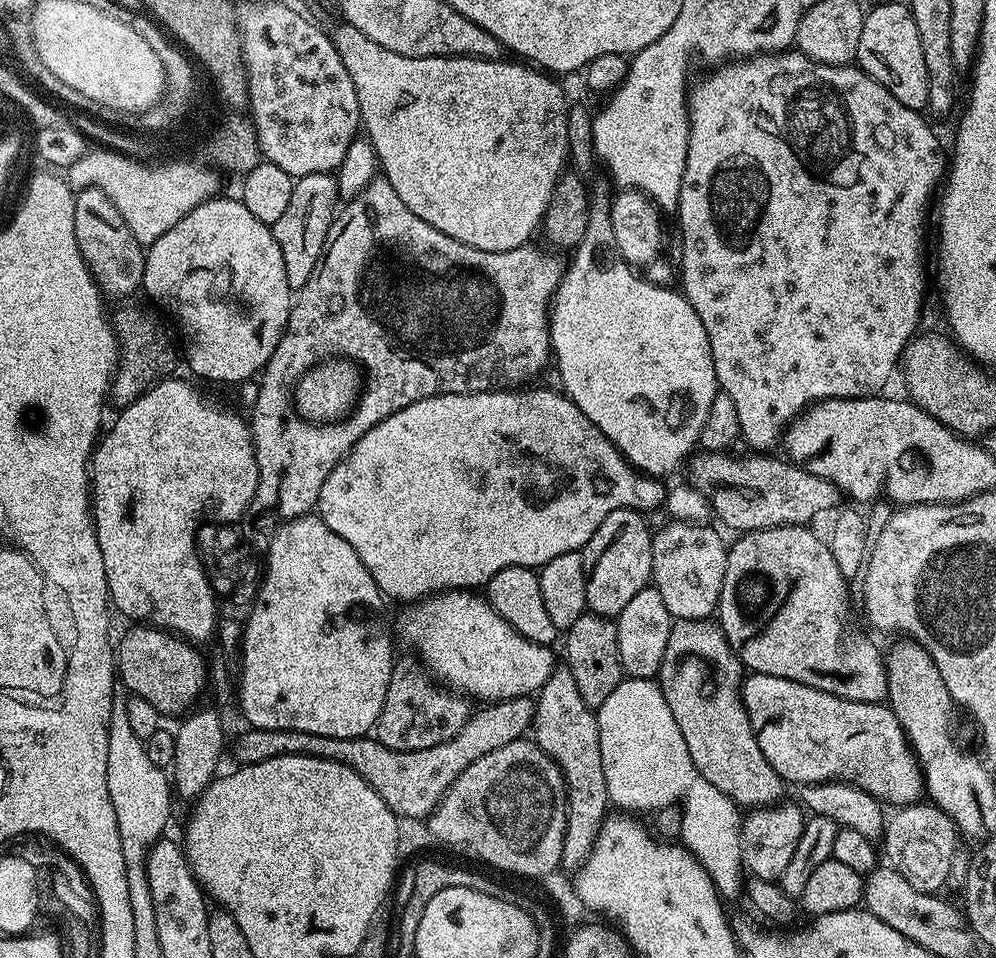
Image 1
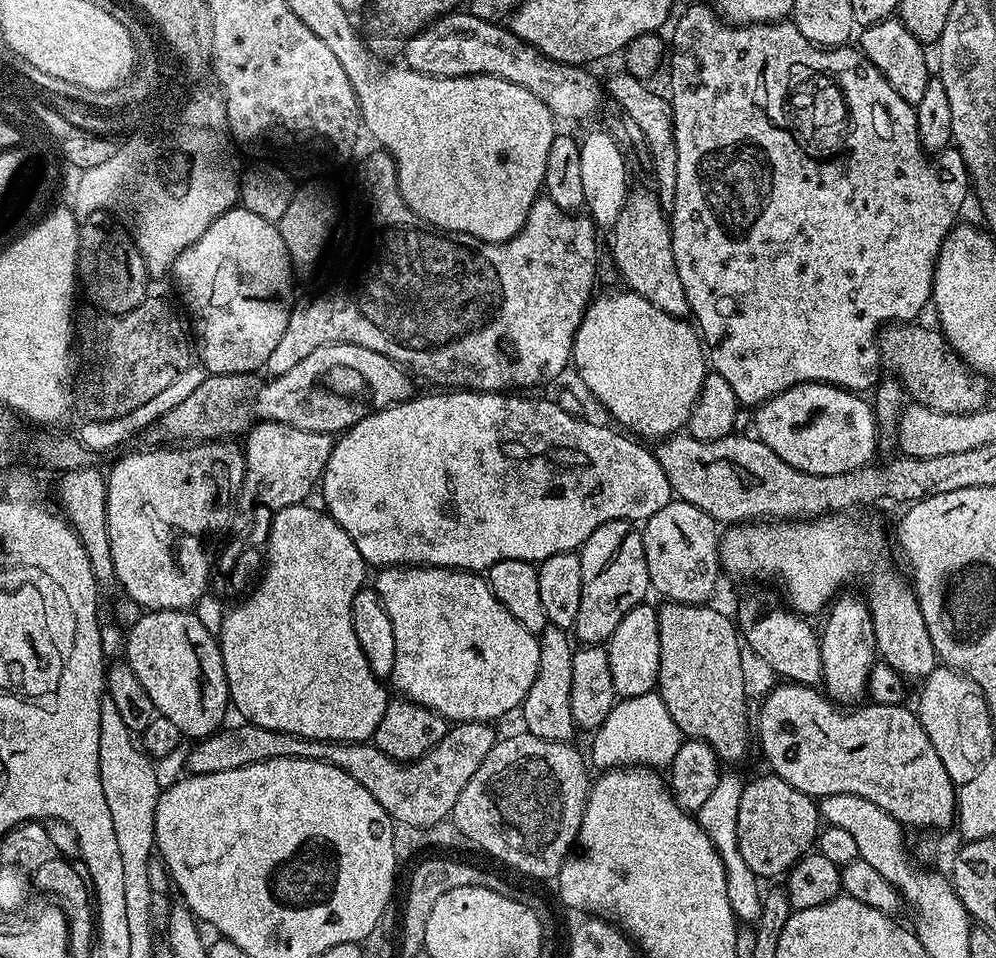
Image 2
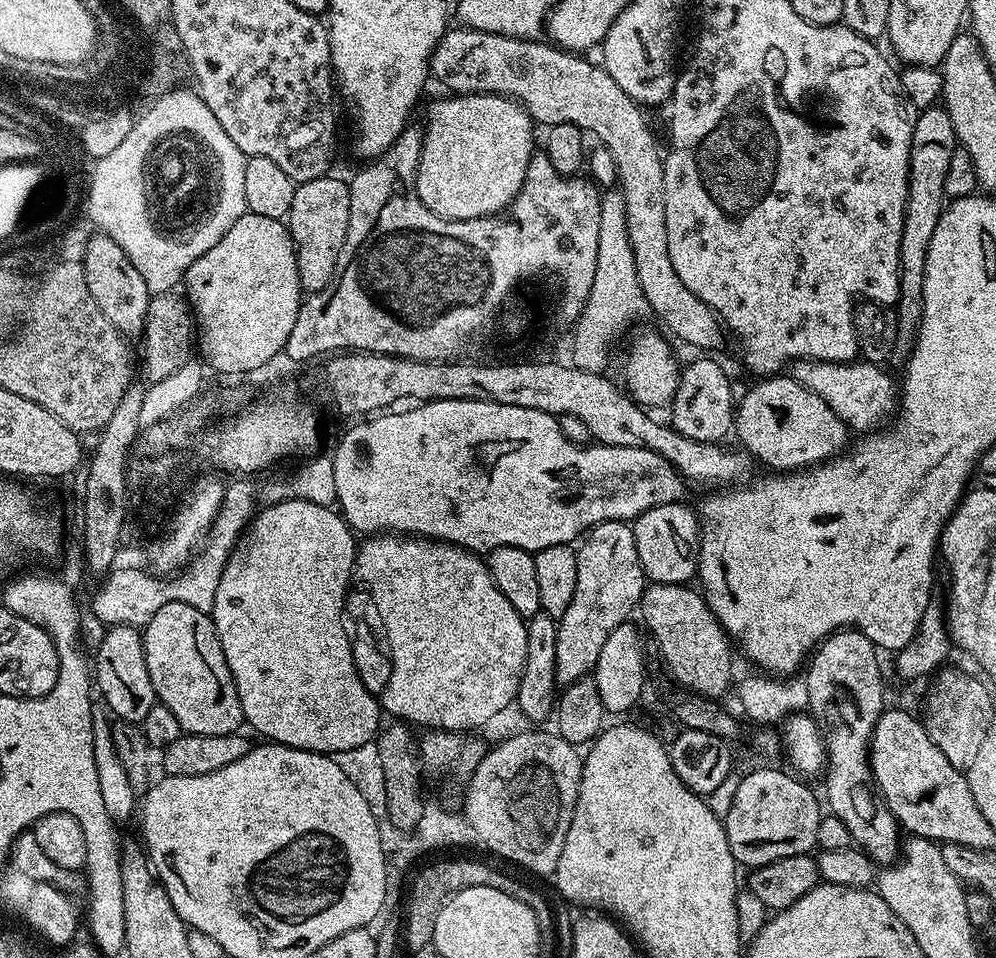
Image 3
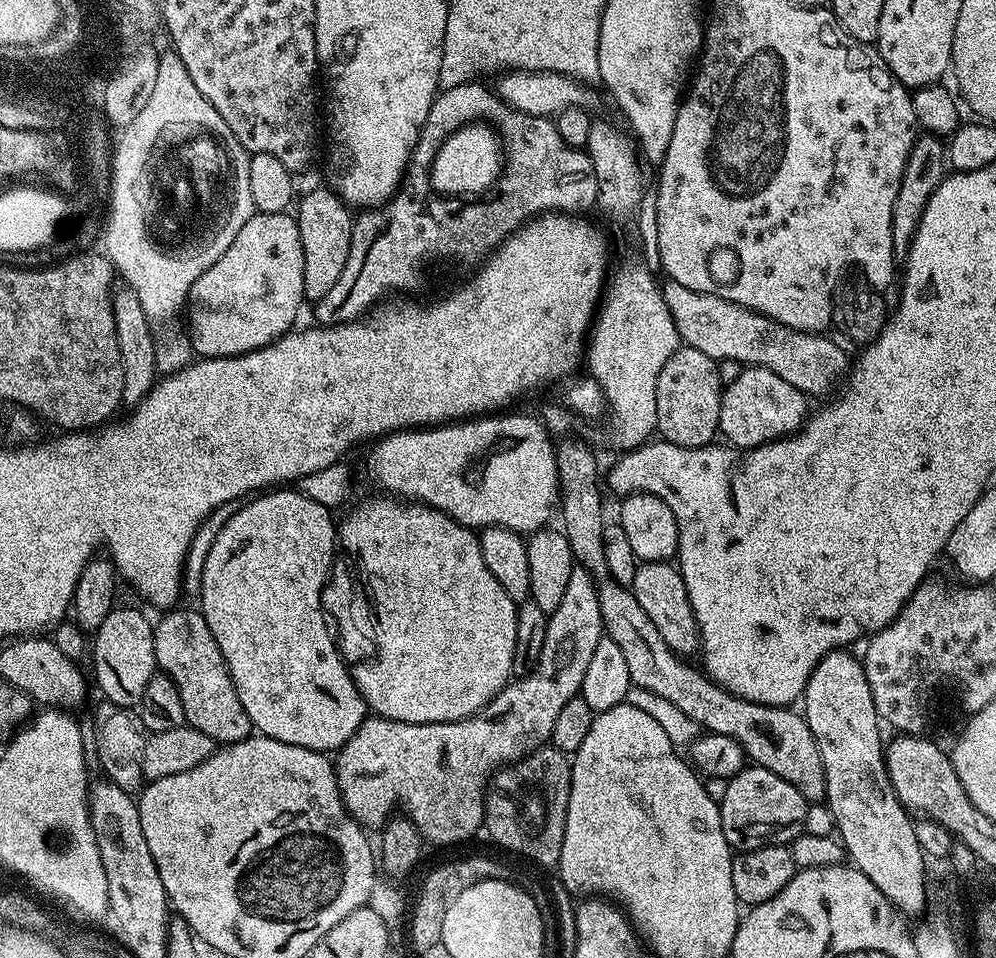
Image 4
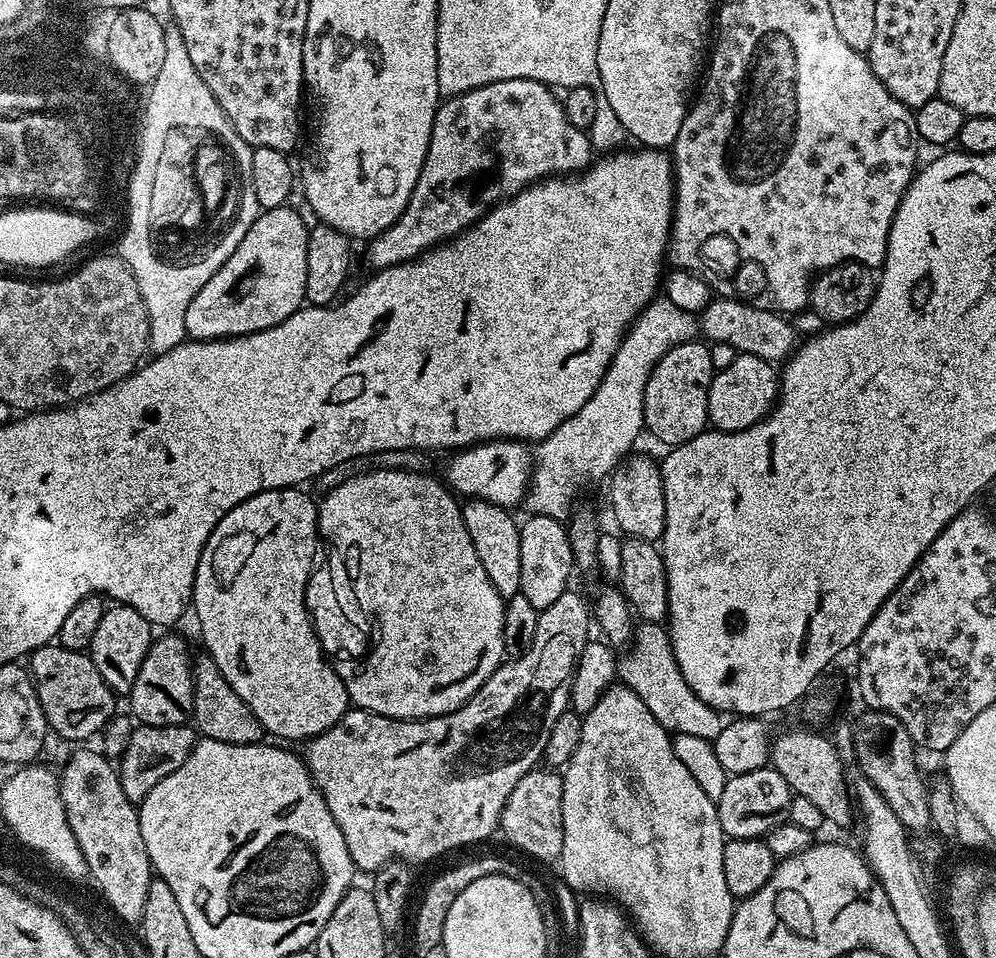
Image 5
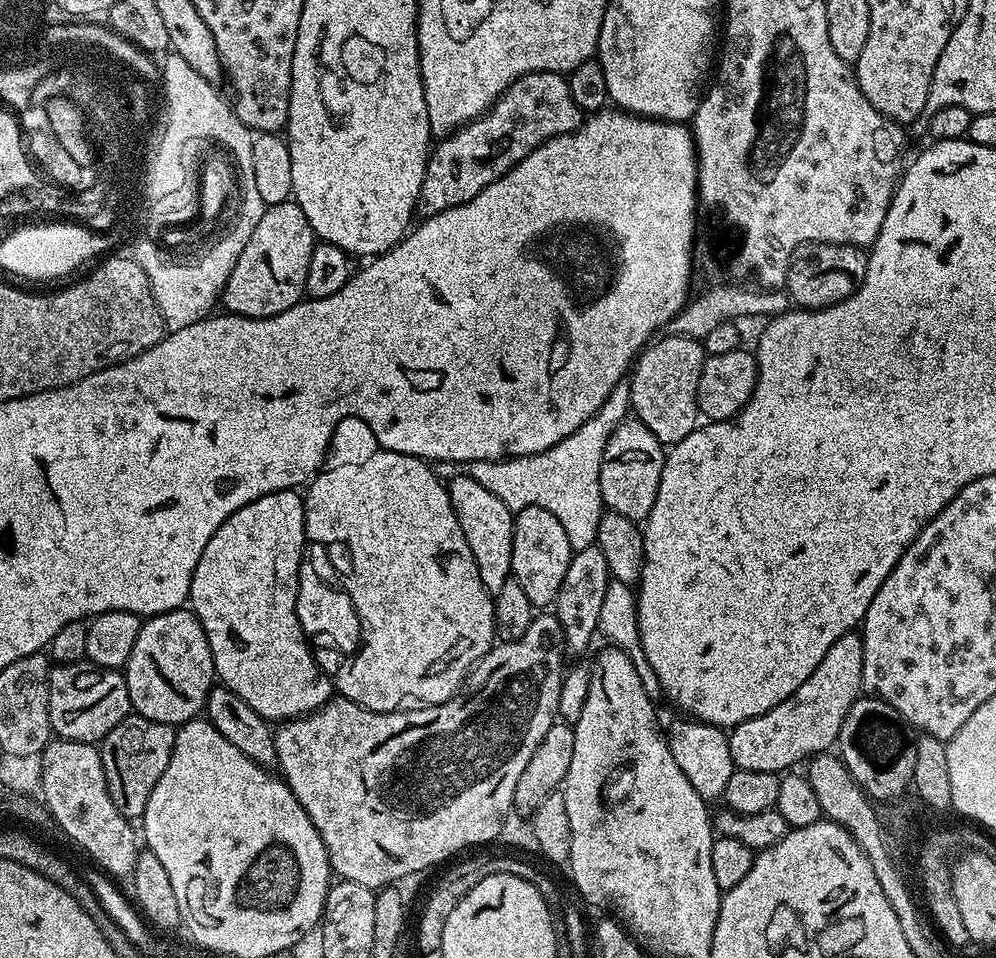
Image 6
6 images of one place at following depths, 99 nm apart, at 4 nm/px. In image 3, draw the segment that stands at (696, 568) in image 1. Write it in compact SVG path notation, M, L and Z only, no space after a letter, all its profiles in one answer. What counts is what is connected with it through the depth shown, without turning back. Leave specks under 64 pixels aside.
M684 502L659 504L647 508L631 521L634 530L634 546L638 546L638 562L642 566L645 577L653 584L683 584L697 575L696 567L700 561L700 522L695 511L692 512Z

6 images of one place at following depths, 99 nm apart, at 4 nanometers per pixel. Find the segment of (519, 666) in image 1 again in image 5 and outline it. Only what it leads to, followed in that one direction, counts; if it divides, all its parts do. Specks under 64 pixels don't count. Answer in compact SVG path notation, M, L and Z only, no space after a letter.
M371 469L357 472L342 481L340 485L323 493L324 501L318 504L319 535L324 536L332 544L337 544L344 551L343 567L352 582L358 606L369 617L374 618L374 643L370 651L363 657L357 676L344 676L344 685L348 688L349 701L355 707L365 708L367 712L376 712L379 716L388 716L392 720L427 720L430 716L445 716L458 710L471 696L481 688L506 659L504 651L504 606L505 597L494 590L490 578L486 578L486 570L482 570L482 562L478 562L478 550L474 550L474 542L470 542L470 530L466 530L462 504L459 499L443 483L435 480L436 476L404 471L402 469Z

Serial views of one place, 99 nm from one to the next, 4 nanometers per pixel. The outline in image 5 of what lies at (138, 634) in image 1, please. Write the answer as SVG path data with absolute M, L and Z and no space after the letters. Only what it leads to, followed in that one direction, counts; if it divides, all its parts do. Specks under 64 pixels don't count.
M207 654L195 657L192 669L192 681L194 682L194 706L192 707L192 720L194 727L201 737L212 737L222 742L231 744L258 744L265 739L264 727L254 718L250 706L234 694L234 686L222 678L222 670L212 661Z

